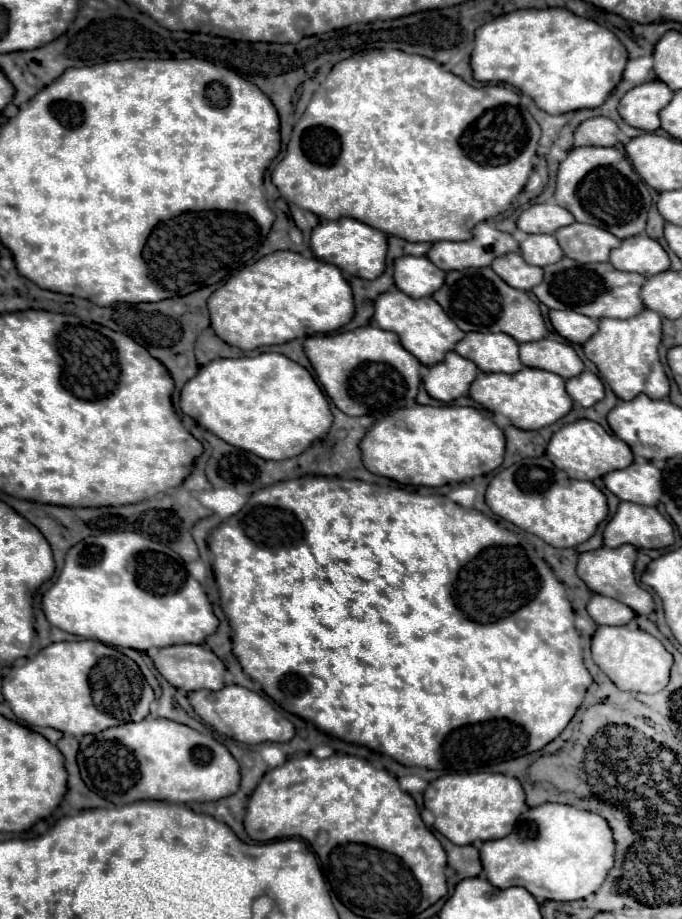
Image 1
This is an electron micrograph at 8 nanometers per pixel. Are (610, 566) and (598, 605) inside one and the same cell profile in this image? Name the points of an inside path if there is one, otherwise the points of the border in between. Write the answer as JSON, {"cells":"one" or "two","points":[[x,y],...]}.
{"cells":"two","points":[[592,593],[620,600],[623,604],[633,609],[637,618]]}

